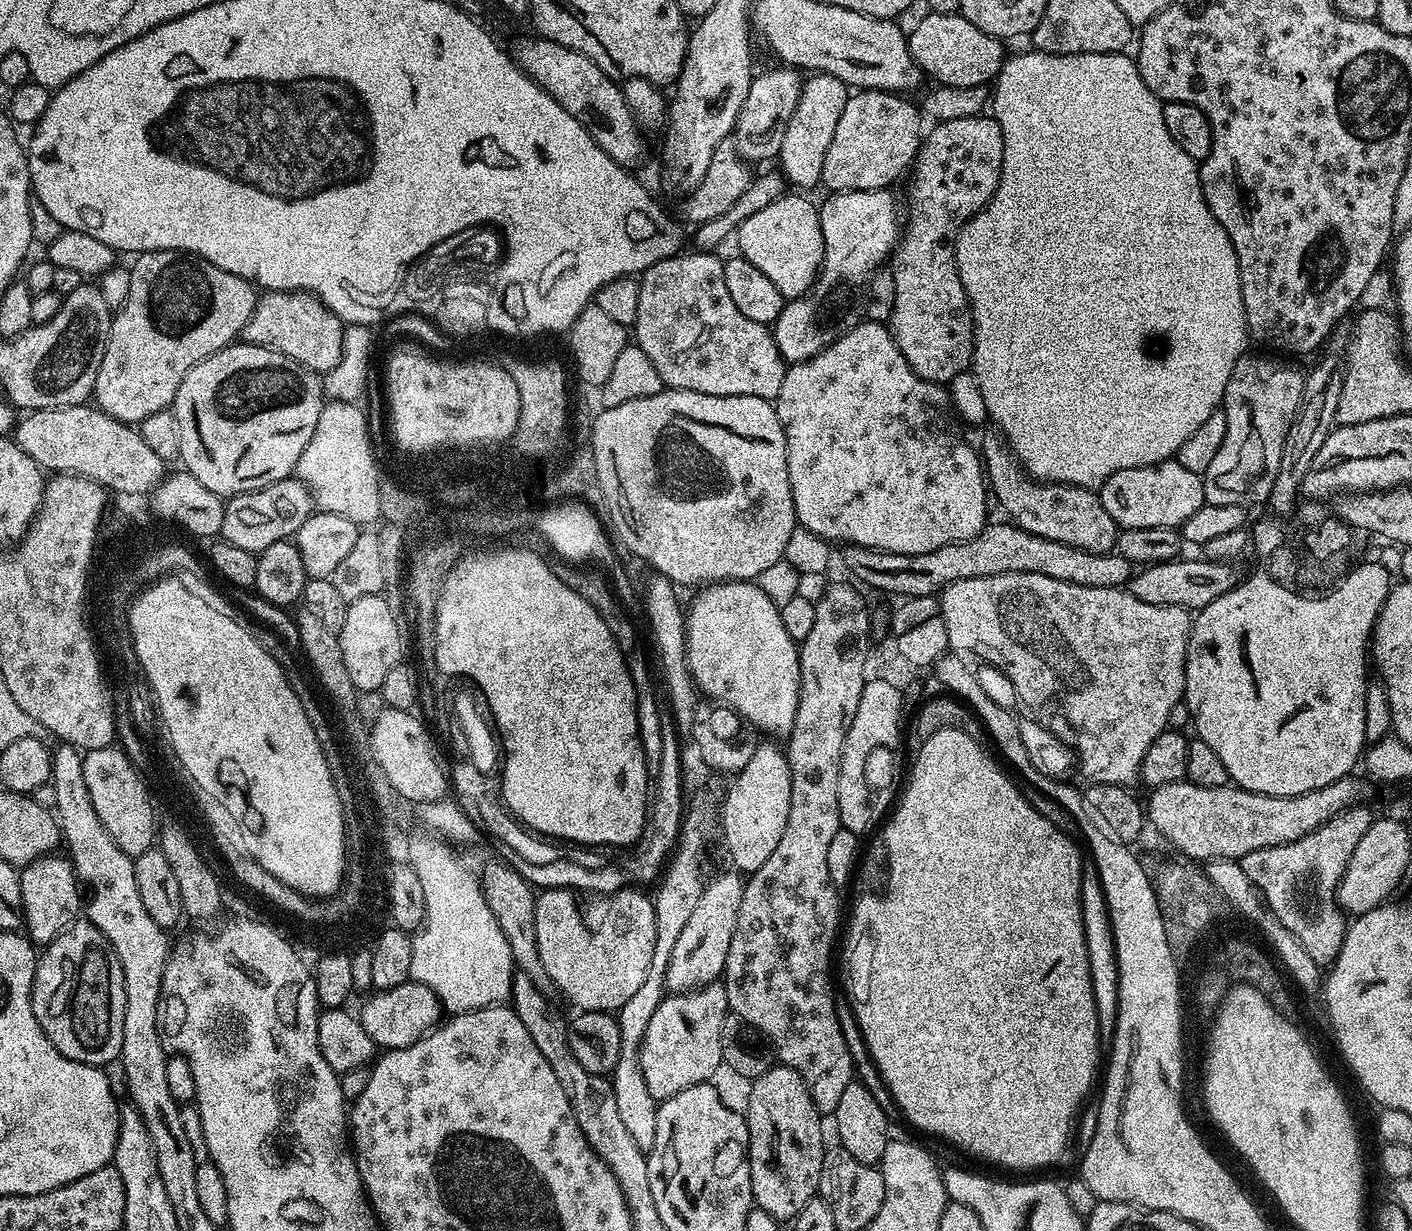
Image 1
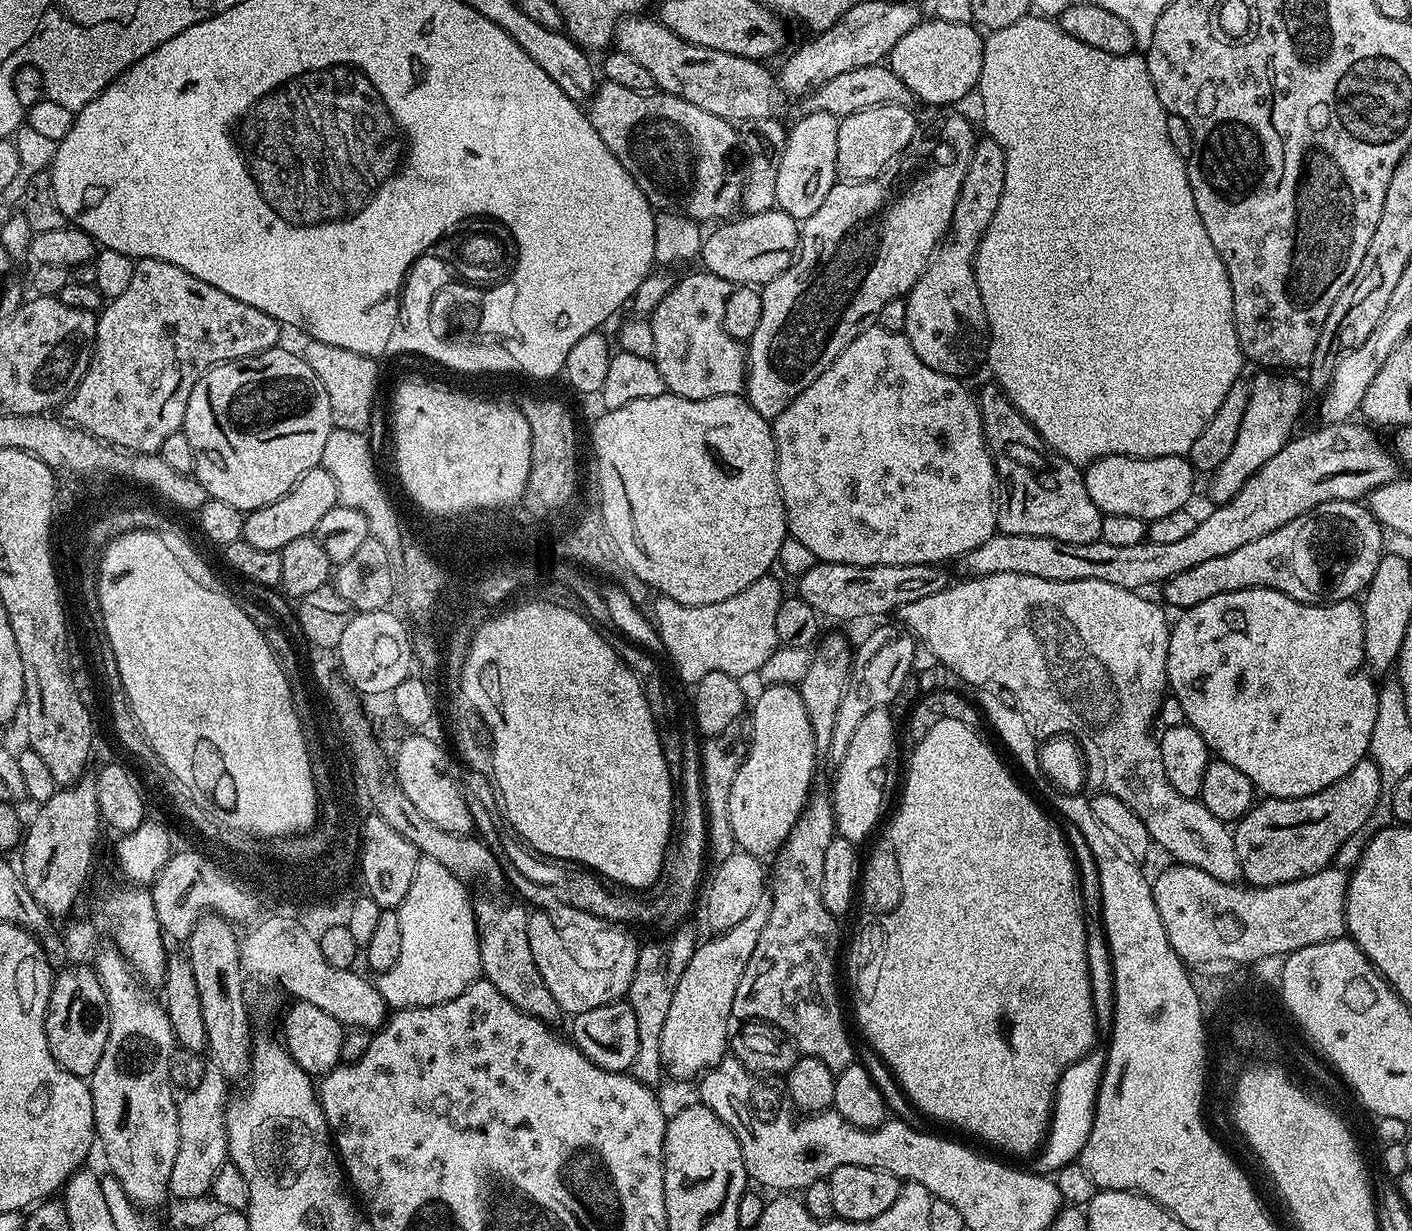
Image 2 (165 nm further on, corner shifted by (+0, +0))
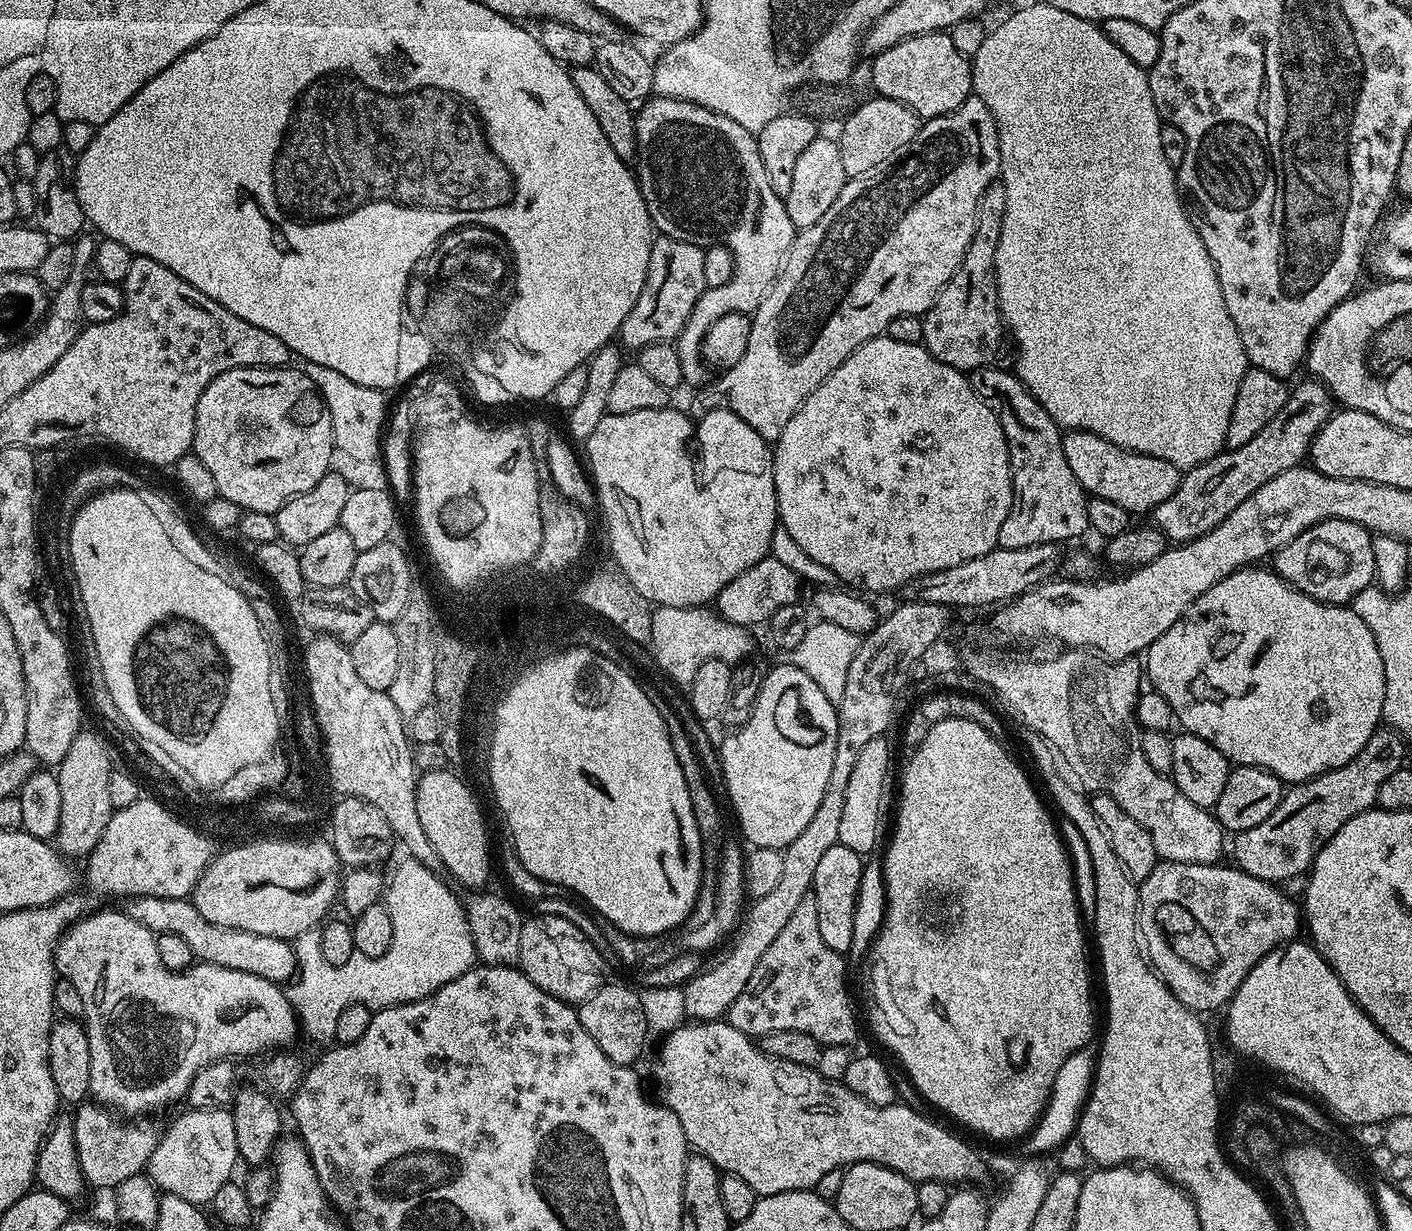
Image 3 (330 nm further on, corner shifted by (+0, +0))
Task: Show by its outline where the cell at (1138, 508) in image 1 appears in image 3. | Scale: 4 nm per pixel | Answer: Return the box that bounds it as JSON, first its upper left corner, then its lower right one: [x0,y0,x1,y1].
[1063,430,1181,514]

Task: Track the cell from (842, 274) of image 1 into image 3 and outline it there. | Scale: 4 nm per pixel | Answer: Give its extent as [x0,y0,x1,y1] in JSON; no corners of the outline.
[696,94,1000,442]

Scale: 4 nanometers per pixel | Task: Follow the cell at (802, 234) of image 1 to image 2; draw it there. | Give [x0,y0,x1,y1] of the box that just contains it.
[699,208,801,286]

